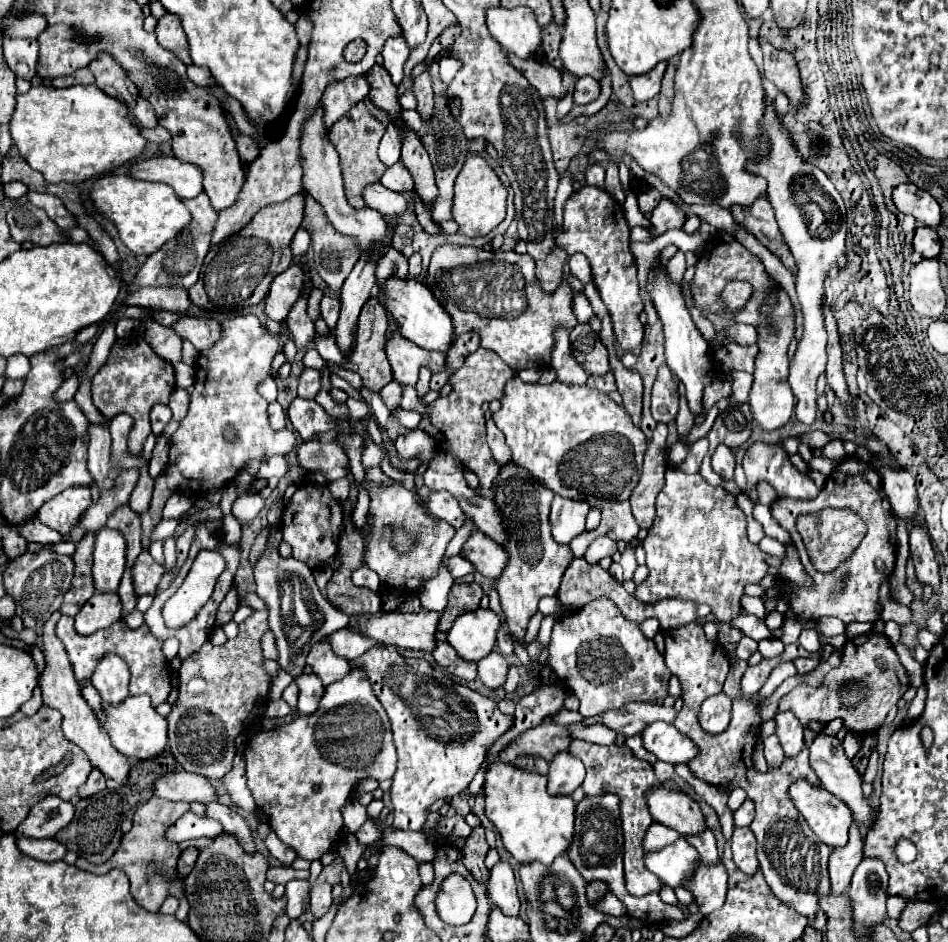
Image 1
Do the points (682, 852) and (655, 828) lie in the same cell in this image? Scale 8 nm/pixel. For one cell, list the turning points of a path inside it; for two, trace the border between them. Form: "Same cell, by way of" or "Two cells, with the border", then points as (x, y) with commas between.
Two cells, with the border (645, 854), (649, 854), (649, 852), (659, 851), (661, 848), (667, 847), (668, 845), (671, 845), (673, 842), (676, 842), (681, 836)

